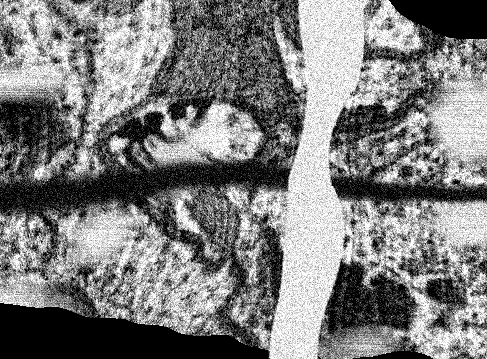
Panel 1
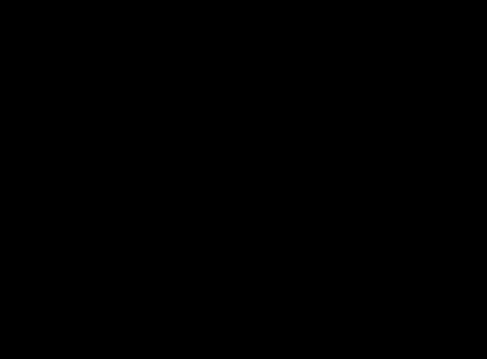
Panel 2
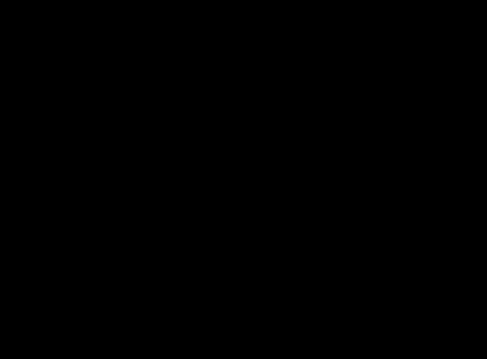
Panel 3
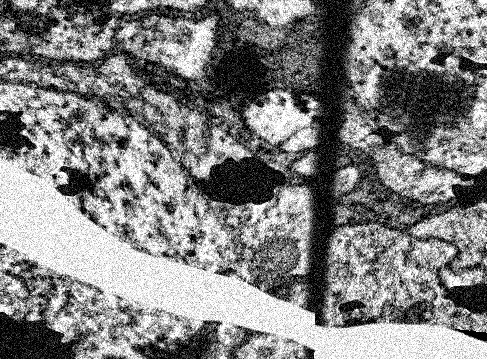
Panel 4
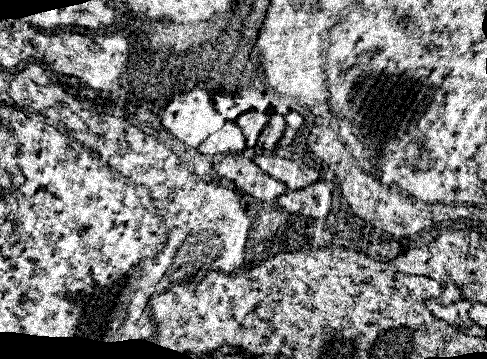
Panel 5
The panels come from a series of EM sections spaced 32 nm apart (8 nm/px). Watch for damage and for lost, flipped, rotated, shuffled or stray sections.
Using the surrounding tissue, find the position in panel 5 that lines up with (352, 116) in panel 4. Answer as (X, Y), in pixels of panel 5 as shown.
(320, 119)

